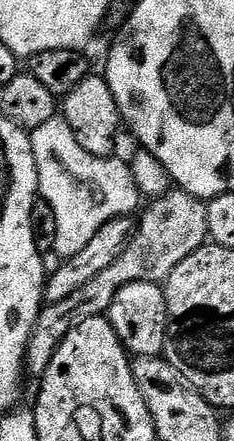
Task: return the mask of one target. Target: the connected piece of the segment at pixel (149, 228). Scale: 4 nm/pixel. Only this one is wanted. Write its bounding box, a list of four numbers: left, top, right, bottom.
[24,189,209,377]

